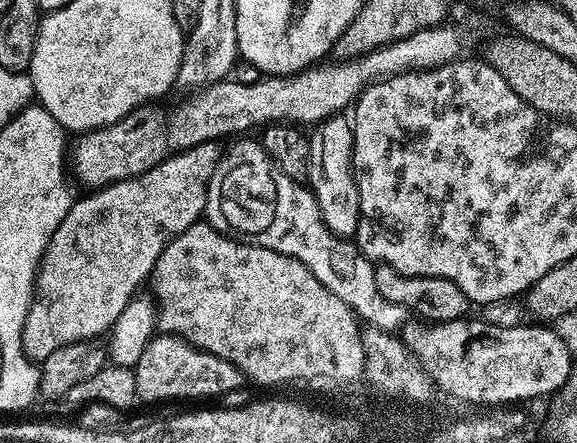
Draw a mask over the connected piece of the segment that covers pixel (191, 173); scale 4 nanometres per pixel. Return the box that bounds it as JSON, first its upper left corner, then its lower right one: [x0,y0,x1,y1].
[23,141,222,363]

